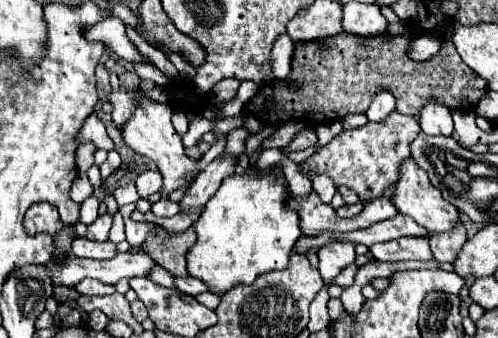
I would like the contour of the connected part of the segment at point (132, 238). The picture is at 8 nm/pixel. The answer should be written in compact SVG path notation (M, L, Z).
M127 204L118 208L119 212L122 212L122 210L124 212L126 241L130 243L130 247L138 247L140 241L144 241L148 237L148 233L152 231L152 227L156 227L154 223L136 223L136 221L132 221L130 215L134 210L134 206L135 204Z

